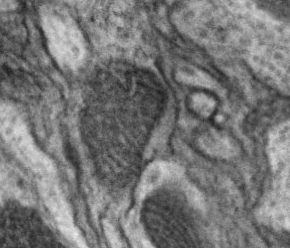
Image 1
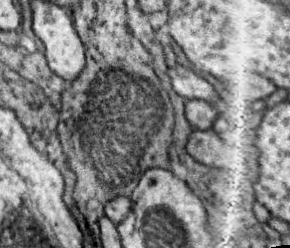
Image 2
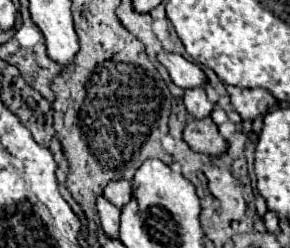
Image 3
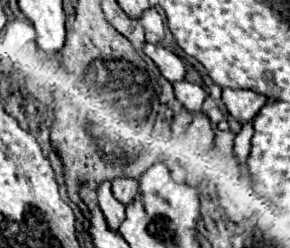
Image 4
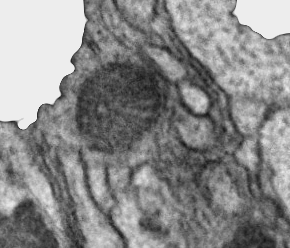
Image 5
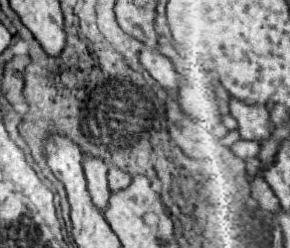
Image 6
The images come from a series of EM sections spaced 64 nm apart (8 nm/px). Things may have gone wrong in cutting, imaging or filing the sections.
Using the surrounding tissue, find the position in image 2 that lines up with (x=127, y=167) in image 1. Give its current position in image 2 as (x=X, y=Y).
(x=126, y=176)

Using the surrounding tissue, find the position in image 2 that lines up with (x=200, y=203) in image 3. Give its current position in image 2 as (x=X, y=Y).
(x=200, y=212)

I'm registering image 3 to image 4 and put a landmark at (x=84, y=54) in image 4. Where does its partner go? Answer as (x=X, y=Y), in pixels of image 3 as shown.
(x=91, y=58)

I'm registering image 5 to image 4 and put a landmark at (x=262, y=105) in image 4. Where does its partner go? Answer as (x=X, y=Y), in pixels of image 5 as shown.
(x=268, y=110)

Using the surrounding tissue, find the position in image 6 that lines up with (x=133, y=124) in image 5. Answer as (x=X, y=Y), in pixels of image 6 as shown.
(x=133, y=133)

